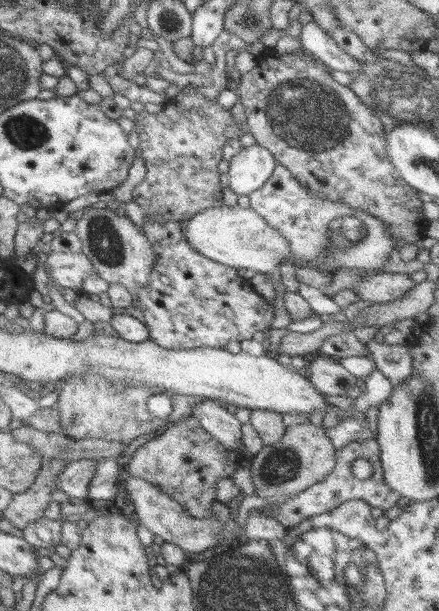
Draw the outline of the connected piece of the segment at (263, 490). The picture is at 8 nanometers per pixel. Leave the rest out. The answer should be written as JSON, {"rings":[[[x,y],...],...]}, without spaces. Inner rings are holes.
{"rings":[[[310,422],[288,427],[282,441],[275,443],[254,459],[251,471],[254,473],[258,495],[262,498],[301,495],[328,480],[338,465],[337,453],[338,449],[334,447],[331,436],[322,426]]]}

